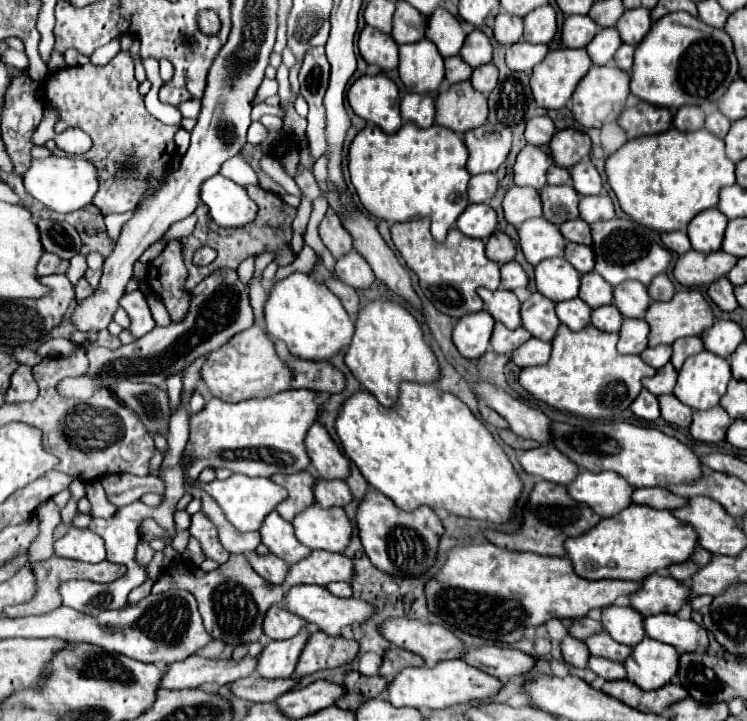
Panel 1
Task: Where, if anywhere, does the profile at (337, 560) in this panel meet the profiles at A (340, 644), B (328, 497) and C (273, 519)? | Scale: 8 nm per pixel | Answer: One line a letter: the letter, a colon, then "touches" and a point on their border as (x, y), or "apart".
A: apart
B: apart
C: touches (301, 558)

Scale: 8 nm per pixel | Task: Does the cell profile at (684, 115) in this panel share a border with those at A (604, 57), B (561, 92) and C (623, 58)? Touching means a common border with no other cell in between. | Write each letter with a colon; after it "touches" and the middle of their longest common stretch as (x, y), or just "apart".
A: apart
B: apart
C: apart

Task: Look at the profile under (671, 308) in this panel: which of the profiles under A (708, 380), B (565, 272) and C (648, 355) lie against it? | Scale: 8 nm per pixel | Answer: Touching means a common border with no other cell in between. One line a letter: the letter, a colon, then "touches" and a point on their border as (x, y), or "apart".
A: apart
B: apart
C: touches (660, 344)

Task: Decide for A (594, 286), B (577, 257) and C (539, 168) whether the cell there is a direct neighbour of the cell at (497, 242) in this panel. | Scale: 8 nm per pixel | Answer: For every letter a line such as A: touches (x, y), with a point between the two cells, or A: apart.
A: apart
B: apart
C: apart

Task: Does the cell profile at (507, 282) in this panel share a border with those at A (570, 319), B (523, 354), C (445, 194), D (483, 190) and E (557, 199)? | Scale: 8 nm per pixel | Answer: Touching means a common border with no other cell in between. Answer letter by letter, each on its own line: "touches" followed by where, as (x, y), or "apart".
A: apart
B: apart
C: apart
D: apart
E: apart

